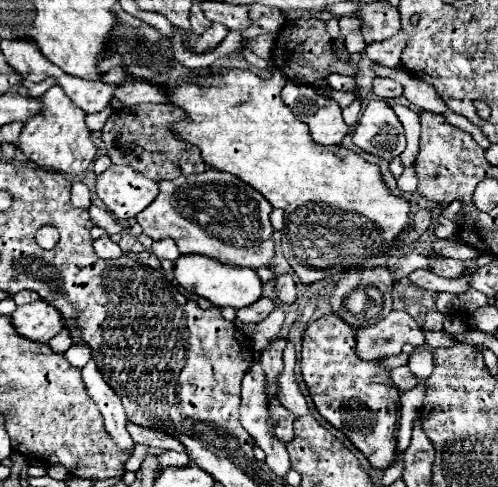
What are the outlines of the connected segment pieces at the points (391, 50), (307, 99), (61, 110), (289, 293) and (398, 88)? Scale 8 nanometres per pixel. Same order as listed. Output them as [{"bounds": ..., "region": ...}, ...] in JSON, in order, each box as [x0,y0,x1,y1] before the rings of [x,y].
[{"bounds":[364,31,410,67],"region":[[[400,31],[396,33],[392,39],[386,39],[386,41],[378,41],[378,43],[370,43],[364,51],[366,57],[370,57],[372,61],[380,63],[380,65],[386,65],[386,67],[396,67],[400,65],[400,55],[402,51],[406,49],[410,41],[410,35]]]},{"bounds":[282,81,348,145],"region":[[[288,81],[282,89],[282,99],[290,111],[310,127],[312,139],[320,145],[340,145],[348,133],[342,119],[342,109],[334,99],[316,95],[308,85]]]},{"bounds":[18,85,96,175],"region":[[[58,85],[50,87],[46,95],[40,97],[40,101],[46,109],[24,123],[24,129],[18,137],[18,149],[40,169],[46,171],[60,171],[70,175],[80,175],[88,171],[94,161],[96,147],[90,139],[90,129],[84,123],[86,113],[80,107],[76,107]]]},{"bounds":[274,275,296,303],"region":[[[278,275],[274,281],[274,293],[280,299],[280,303],[294,303],[296,301],[296,283],[292,281],[290,275]]]},{"bounds":[372,77,404,99],"region":[[[376,77],[374,79],[374,89],[372,89],[378,97],[382,99],[388,99],[388,97],[402,97],[404,93],[404,87],[394,81],[394,79],[382,79],[382,77]]]}]

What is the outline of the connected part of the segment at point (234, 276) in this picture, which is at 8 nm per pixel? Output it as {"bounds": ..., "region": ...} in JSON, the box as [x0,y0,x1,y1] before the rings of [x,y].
{"bounds":[174,255,262,309],"region":[[[180,255],[174,261],[174,279],[186,289],[196,293],[198,297],[208,299],[216,307],[232,307],[242,309],[262,297],[262,281],[254,269],[234,267],[232,263],[222,263],[204,255]]]}

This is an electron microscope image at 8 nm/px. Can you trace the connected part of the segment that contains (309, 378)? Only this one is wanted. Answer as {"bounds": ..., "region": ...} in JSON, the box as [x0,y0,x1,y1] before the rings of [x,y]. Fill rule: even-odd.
{"bounds":[302,315,400,469],"region":[[[324,315],[310,323],[302,343],[302,375],[308,385],[308,391],[314,399],[318,413],[338,431],[342,431],[354,447],[366,455],[374,469],[386,469],[396,461],[398,451],[398,427],[400,427],[400,391],[388,383],[388,371],[380,369],[380,363],[362,363],[356,359],[356,329],[344,323],[338,315]]]}

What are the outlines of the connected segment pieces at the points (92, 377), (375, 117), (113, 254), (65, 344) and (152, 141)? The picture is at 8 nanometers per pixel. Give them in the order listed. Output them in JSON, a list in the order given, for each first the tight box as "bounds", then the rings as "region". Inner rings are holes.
[{"bounds":[82,363,134,453],"region":[[[90,363],[82,369],[82,381],[86,385],[88,395],[94,399],[94,403],[98,405],[102,417],[104,417],[104,425],[106,431],[110,433],[110,437],[116,441],[116,445],[128,453],[134,451],[134,441],[126,431],[126,413],[124,407],[120,403],[120,397],[110,389],[108,383],[104,383],[100,369],[96,367],[96,363]]]},{"bounds":[352,99,406,161],"region":[[[372,99],[352,133],[352,143],[366,153],[392,161],[406,147],[404,127],[386,101]]]},{"bounds":[94,235,122,259],"region":[[[102,235],[100,239],[96,239],[96,241],[94,241],[94,251],[96,251],[96,255],[102,257],[102,259],[118,259],[118,257],[122,255],[118,243],[114,243],[114,241],[110,239],[110,235]]]},{"bounds":[48,329,72,353],"region":[[[62,329],[62,333],[58,333],[58,335],[48,343],[48,347],[50,347],[54,353],[66,353],[70,345],[72,345],[70,329]]]},{"bounds":[102,103,208,181],"region":[[[144,103],[140,107],[116,109],[102,129],[102,141],[106,145],[106,153],[112,159],[112,163],[128,165],[134,171],[148,175],[148,179],[152,181],[176,179],[180,175],[206,171],[208,165],[204,165],[204,161],[200,159],[200,149],[190,143],[184,143],[182,139],[178,141],[176,135],[172,135],[170,131],[170,125],[180,119],[184,119],[184,111],[180,111],[180,107],[170,103],[162,105]]]}]

